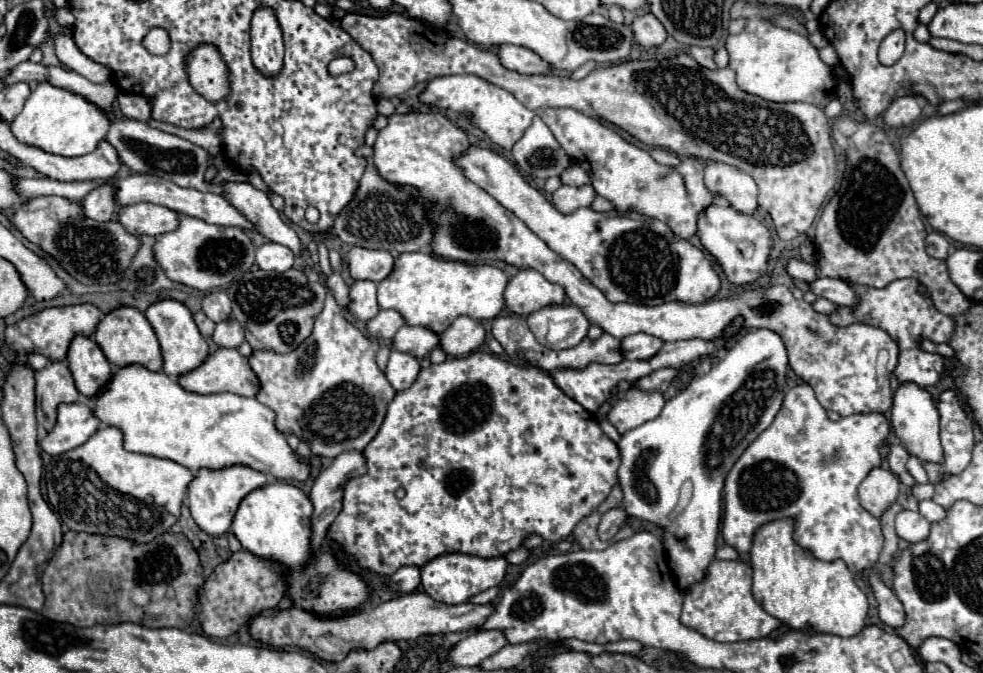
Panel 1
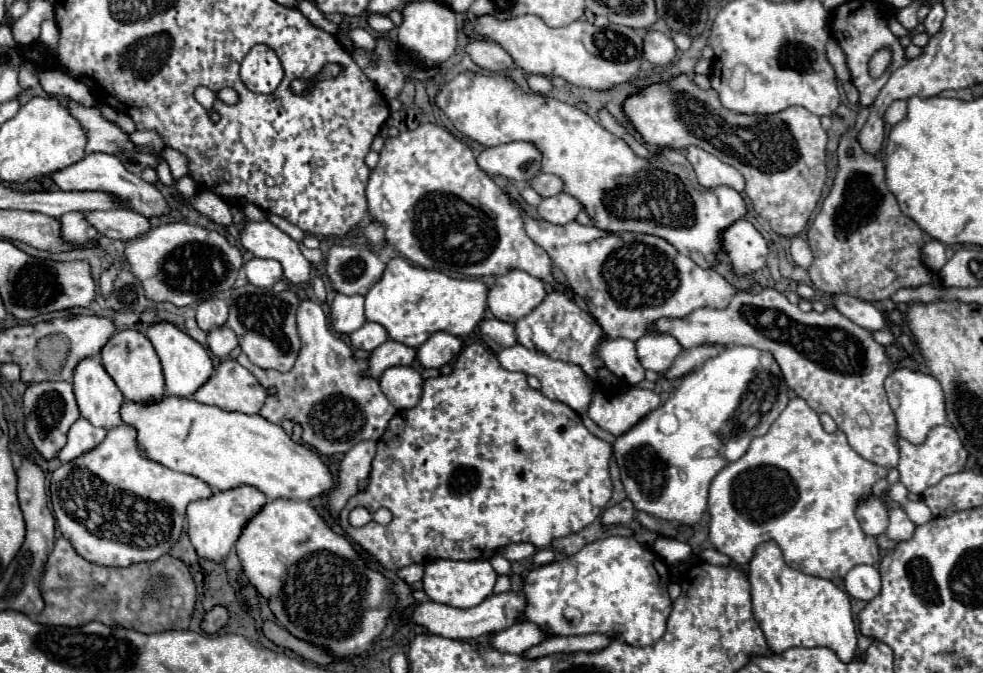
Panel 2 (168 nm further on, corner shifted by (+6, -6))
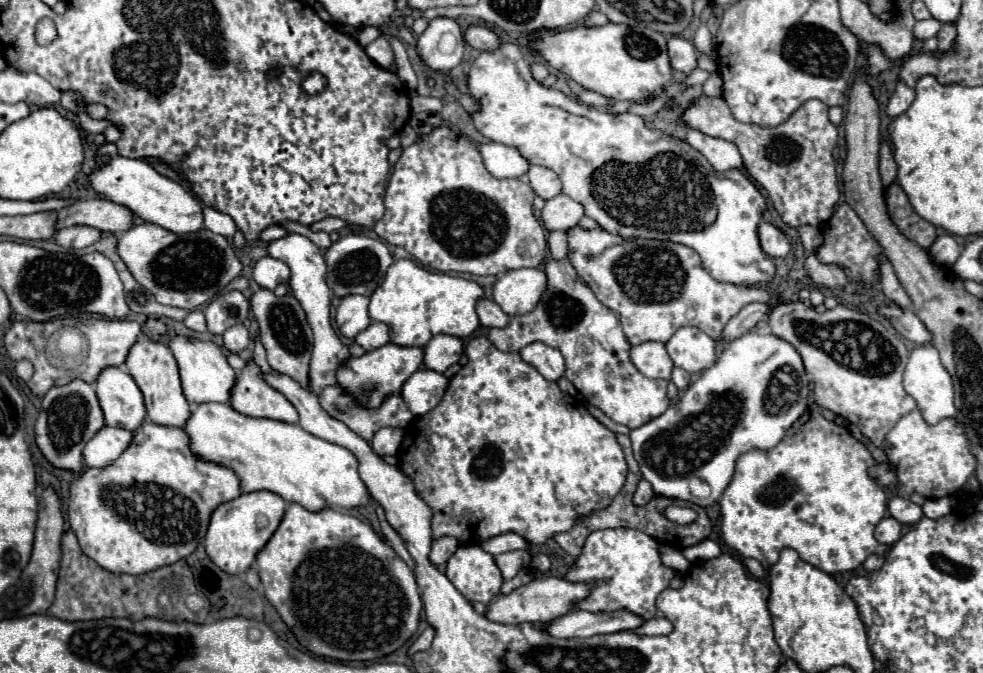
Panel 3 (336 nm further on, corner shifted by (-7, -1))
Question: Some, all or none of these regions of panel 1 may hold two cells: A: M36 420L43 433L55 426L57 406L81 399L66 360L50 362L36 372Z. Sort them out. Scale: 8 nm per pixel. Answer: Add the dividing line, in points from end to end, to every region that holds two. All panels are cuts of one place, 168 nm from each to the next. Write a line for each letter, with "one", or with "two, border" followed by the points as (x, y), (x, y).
A: one

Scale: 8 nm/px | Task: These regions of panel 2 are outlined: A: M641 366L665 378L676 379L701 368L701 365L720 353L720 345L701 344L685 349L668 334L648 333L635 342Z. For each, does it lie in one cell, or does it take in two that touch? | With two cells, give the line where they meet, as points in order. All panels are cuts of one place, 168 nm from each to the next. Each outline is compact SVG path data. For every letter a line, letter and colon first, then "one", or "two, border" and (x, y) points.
A: two, border (684, 348), (675, 357), (664, 375)

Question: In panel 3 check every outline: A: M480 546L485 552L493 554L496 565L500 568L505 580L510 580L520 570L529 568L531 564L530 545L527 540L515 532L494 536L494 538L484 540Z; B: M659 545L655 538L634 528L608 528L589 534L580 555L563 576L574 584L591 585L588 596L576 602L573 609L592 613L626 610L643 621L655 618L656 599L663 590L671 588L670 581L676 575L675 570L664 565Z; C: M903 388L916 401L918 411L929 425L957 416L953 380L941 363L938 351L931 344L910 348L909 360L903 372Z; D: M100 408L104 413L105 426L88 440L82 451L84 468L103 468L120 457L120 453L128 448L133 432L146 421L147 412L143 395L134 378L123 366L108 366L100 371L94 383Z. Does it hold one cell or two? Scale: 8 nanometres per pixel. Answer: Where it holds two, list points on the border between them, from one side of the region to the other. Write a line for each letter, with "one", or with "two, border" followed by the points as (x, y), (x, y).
A: two, border (528, 550), (516, 549), (506, 551), (499, 553), (495, 557)
B: one
C: one
D: two, border (105, 425), (123, 427), (132, 433)

